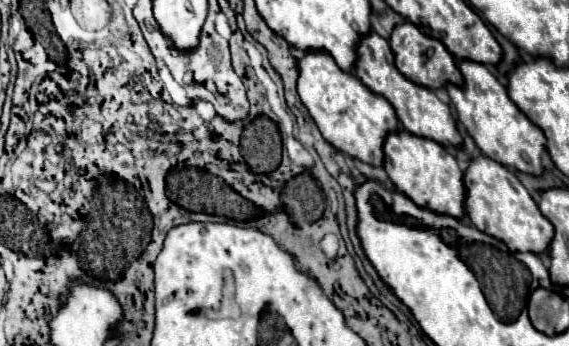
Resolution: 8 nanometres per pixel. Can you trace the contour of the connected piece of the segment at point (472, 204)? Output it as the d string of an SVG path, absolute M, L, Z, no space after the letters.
M477 156L469 162L465 174L465 212L473 226L501 238L511 250L529 250L533 254L545 252L553 238L553 224L539 212L535 200L529 196L517 176L493 158Z

